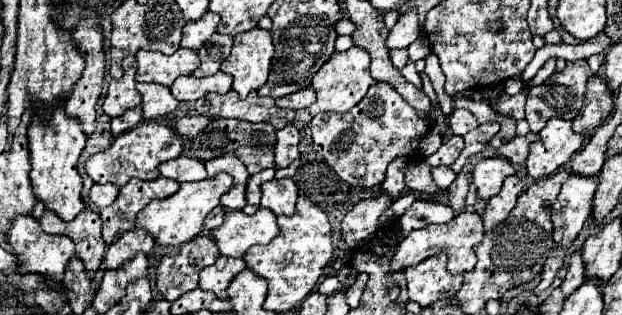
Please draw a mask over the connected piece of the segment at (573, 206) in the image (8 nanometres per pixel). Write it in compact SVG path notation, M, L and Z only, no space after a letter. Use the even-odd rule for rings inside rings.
M572 173L570 179L562 185L562 191L560 191L560 195L558 195L554 207L552 207L554 249L552 249L552 255L548 257L544 269L542 269L542 279L540 279L540 283L536 285L536 289L534 289L536 295L542 293L544 289L548 289L548 287L552 285L552 281L556 279L558 271L562 269L564 257L566 257L570 245L576 241L580 229L584 227L584 223L586 223L586 219L588 219L588 215L590 215L590 211L592 211L592 197L594 197L594 193L596 193L596 187L598 187L598 179L596 179L596 177L580 177L580 175L574 175L574 173Z

